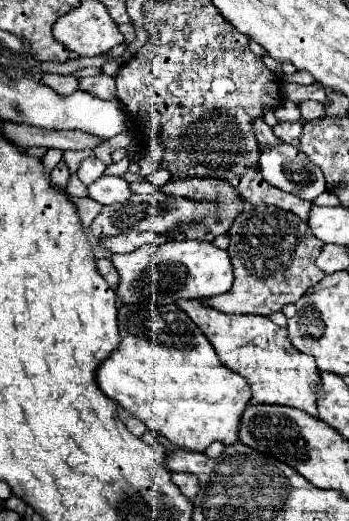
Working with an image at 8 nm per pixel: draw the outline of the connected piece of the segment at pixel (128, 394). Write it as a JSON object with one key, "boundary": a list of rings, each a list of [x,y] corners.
{"boundary":[[[124,305],[118,313],[122,343],[116,353],[112,353],[96,371],[96,381],[102,393],[122,405],[126,411],[136,415],[148,425],[156,435],[166,437],[170,443],[184,447],[188,451],[204,453],[214,441],[232,445],[238,441],[238,425],[242,411],[252,399],[250,385],[246,379],[228,367],[224,367],[198,325],[182,309],[164,309],[164,307],[138,307]]]}

